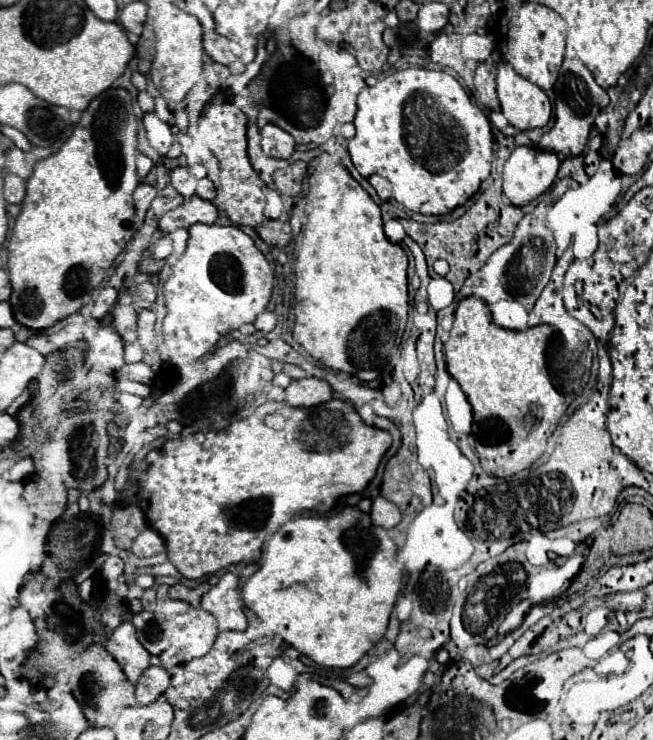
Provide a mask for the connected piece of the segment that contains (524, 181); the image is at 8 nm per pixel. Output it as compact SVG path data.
M518 145L506 159L502 171L502 191L514 205L524 207L554 185L558 167L560 161L556 153Z

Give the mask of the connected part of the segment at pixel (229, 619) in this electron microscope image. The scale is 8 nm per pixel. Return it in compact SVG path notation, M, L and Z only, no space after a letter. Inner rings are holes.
M224 573L222 579L202 597L200 607L216 617L220 631L244 631L248 625L248 619L242 609L236 573Z

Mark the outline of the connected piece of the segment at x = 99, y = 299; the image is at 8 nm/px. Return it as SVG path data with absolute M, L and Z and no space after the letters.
M110 285L102 287L102 289L98 291L98 295L96 295L96 299L94 299L92 317L102 319L104 315L108 315L108 313L114 309L114 305L116 305L116 297L118 297L118 291L116 291L114 287L110 287Z

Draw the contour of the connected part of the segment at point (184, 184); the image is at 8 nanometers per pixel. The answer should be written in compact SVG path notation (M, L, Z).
M176 167L170 171L170 183L174 185L174 189L184 195L184 197L192 197L196 193L196 179L188 173L186 167Z

